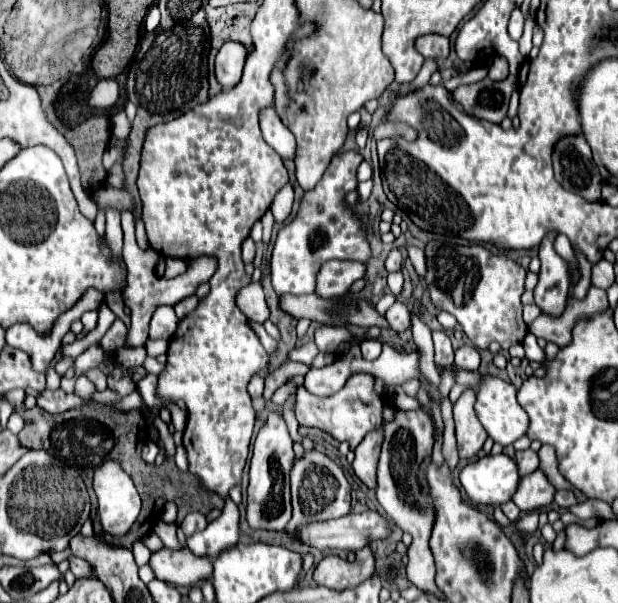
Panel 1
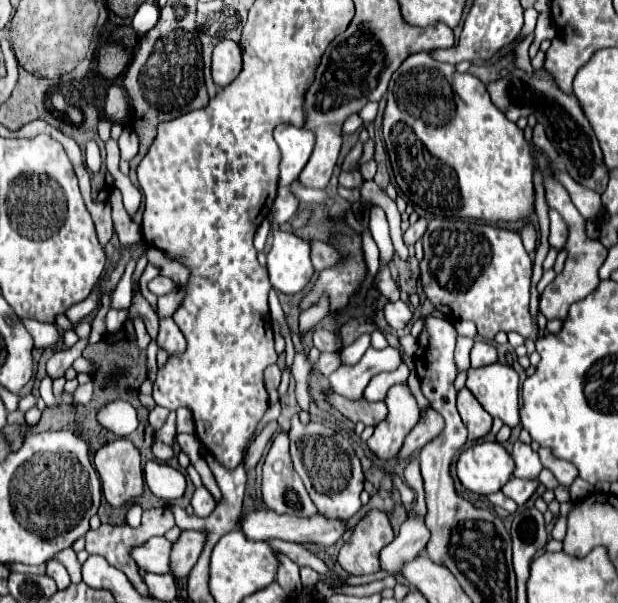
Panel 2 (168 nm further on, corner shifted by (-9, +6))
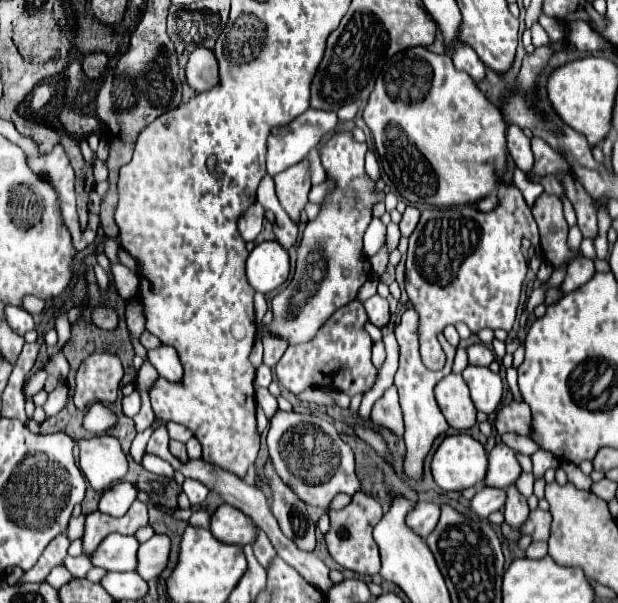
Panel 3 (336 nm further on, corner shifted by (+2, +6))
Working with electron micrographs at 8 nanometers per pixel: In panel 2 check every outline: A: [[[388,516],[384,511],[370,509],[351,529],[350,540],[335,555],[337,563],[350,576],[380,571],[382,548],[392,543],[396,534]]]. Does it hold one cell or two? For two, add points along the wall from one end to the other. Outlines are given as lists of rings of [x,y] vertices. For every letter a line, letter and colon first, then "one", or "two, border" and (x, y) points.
A: one

